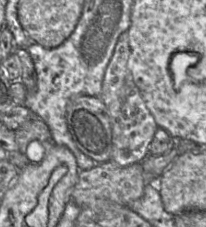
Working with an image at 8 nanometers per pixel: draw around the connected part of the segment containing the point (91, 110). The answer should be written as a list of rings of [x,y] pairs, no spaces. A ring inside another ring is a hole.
[[[99,96],[72,97],[67,105],[67,125],[75,145],[86,156],[97,164],[111,159],[111,121]]]

